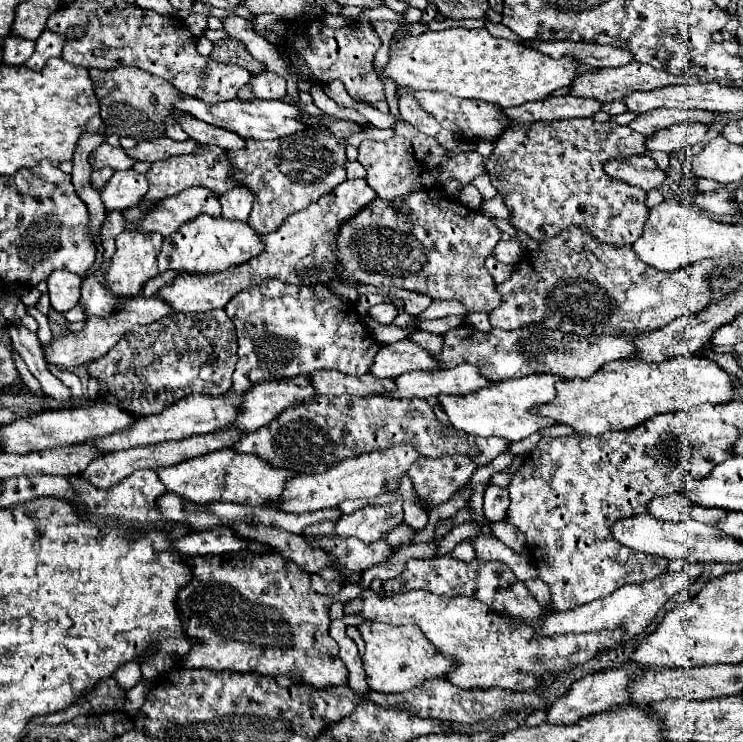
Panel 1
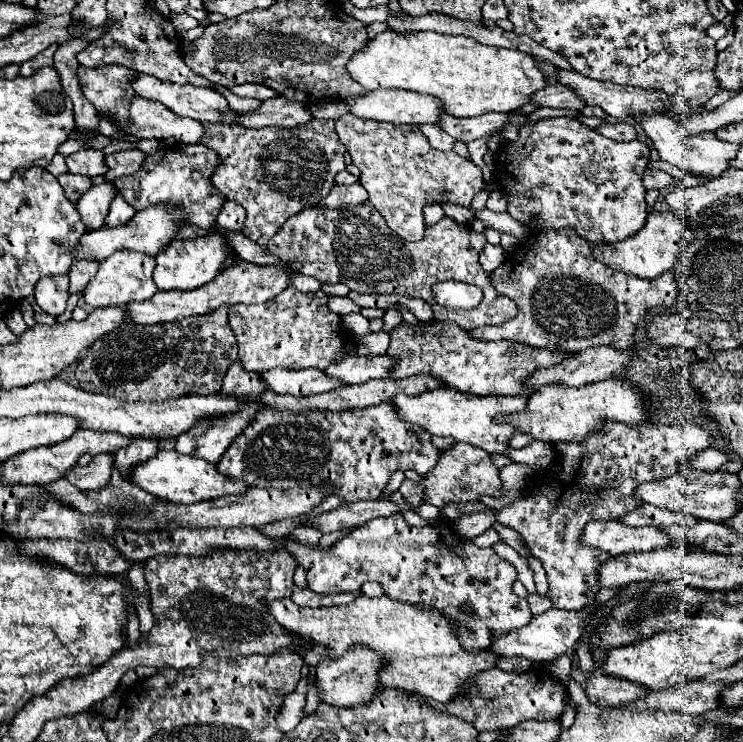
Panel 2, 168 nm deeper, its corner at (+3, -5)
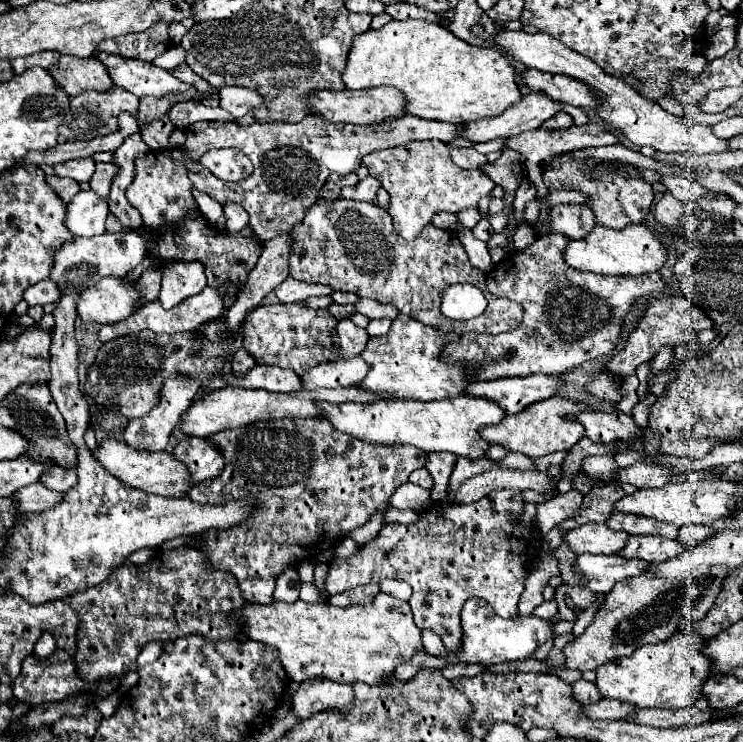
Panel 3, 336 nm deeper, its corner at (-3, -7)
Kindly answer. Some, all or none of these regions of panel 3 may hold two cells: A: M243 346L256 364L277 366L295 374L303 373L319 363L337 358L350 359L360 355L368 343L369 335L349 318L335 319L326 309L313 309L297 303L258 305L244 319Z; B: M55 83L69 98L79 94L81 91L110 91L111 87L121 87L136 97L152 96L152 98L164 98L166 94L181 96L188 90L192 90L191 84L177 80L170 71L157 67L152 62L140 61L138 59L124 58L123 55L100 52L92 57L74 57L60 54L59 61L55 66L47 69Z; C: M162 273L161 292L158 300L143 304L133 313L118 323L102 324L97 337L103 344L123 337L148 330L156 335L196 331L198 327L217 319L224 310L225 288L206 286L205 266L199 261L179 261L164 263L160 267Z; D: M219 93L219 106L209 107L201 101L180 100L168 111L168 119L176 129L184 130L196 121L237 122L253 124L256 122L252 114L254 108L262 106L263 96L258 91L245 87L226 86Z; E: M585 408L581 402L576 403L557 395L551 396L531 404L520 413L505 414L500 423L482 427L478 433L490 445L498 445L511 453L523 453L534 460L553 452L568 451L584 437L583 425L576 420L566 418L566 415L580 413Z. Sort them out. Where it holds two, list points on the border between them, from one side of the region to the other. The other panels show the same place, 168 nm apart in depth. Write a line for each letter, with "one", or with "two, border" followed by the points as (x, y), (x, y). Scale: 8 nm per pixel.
A: two, border (337, 319), (332, 330), (332, 339), (333, 347), (338, 357)
B: two, border (95, 55), (106, 69), (114, 85)
C: two, border (206, 286), (170, 308), (165, 308), (158, 300)
D: two, border (218, 107), (220, 106), (236, 118), (249, 111), (251, 112)
E: one

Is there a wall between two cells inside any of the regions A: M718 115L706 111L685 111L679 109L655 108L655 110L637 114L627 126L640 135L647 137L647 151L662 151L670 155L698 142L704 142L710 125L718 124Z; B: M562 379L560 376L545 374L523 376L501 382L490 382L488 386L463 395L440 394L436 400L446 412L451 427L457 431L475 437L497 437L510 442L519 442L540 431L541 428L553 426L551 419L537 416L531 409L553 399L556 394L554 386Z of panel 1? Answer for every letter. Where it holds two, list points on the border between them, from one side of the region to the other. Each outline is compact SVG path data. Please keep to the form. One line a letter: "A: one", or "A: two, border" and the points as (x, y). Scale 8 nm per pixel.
A: two, border (709, 125), (698, 120), (684, 120), (659, 129), (647, 137)
B: one

